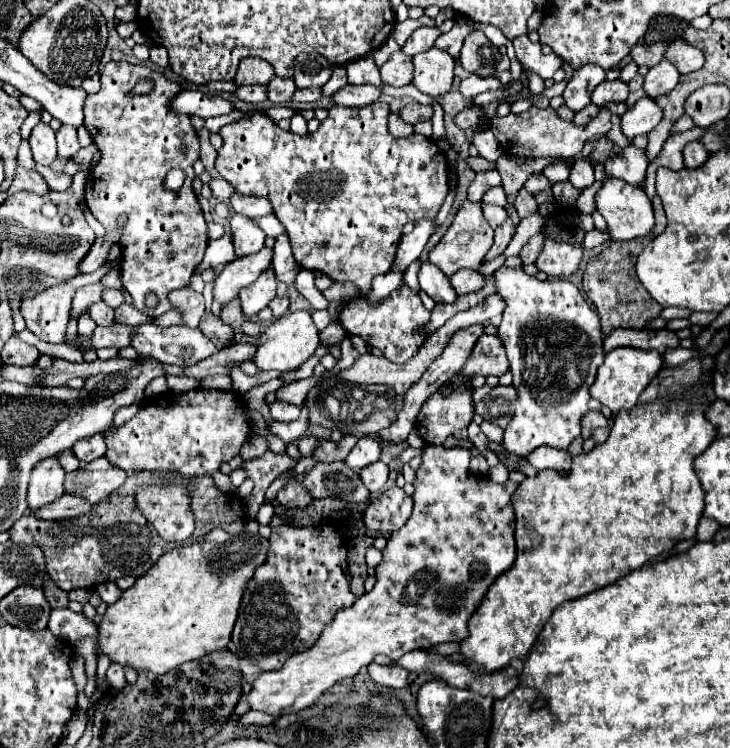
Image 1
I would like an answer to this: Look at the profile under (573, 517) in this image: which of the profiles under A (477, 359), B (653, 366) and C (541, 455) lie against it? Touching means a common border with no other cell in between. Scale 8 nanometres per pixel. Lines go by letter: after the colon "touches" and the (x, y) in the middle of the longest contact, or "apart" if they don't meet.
A: apart
B: touches (626, 409)
C: touches (557, 471)

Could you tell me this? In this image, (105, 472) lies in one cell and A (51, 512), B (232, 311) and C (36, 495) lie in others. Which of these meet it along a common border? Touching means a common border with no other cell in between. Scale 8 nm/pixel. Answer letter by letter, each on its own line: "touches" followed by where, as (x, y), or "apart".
A: touches (78, 497)
B: apart
C: touches (63, 483)

